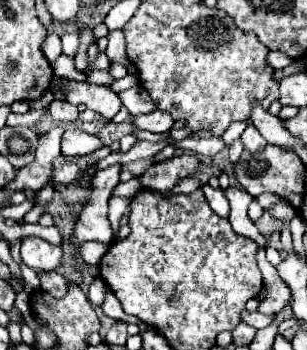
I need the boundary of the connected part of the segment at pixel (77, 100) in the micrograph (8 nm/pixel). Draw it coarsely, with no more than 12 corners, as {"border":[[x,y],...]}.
{"border":[[53,76],[49,90],[63,90],[65,100],[111,120],[121,108],[107,86],[61,82]]}

